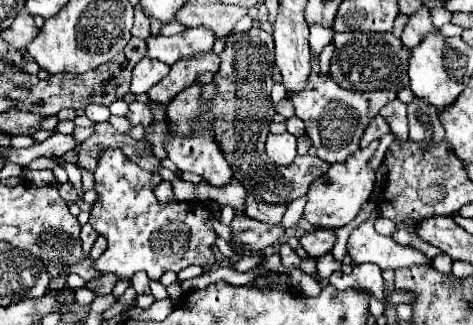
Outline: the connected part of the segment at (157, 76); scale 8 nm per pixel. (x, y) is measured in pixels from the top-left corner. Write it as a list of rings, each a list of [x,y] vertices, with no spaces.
[[[143,58],[135,68],[133,68],[133,80],[131,80],[131,92],[133,94],[145,94],[151,86],[161,82],[169,74],[169,66],[153,60],[153,58]]]

